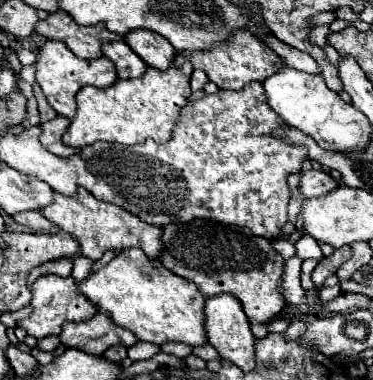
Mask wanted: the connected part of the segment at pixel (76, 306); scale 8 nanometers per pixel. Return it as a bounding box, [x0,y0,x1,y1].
[16,274,98,340]

